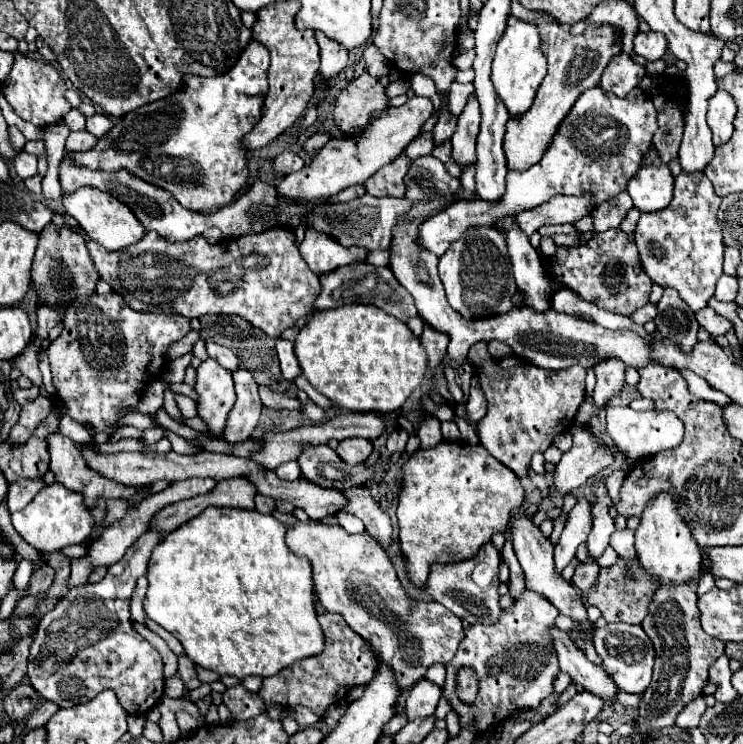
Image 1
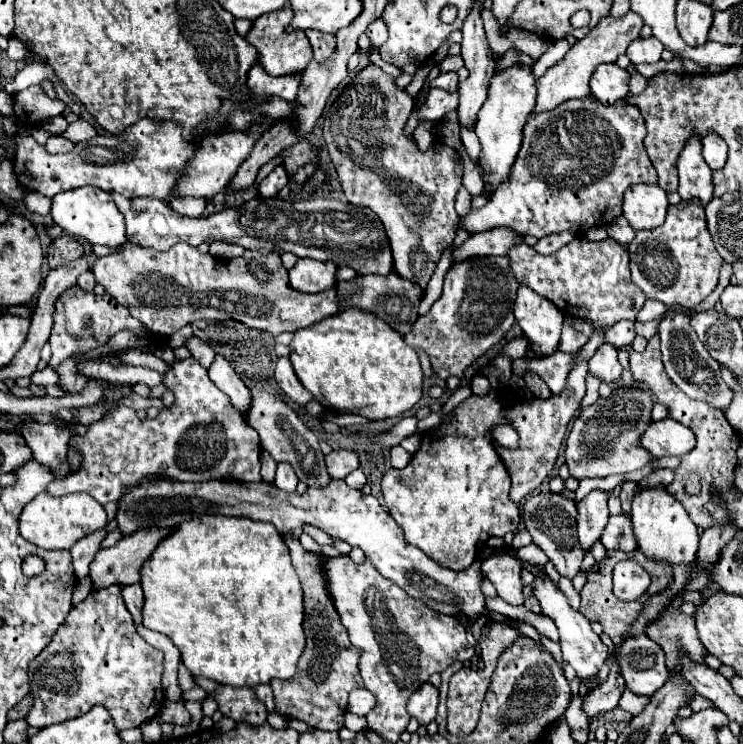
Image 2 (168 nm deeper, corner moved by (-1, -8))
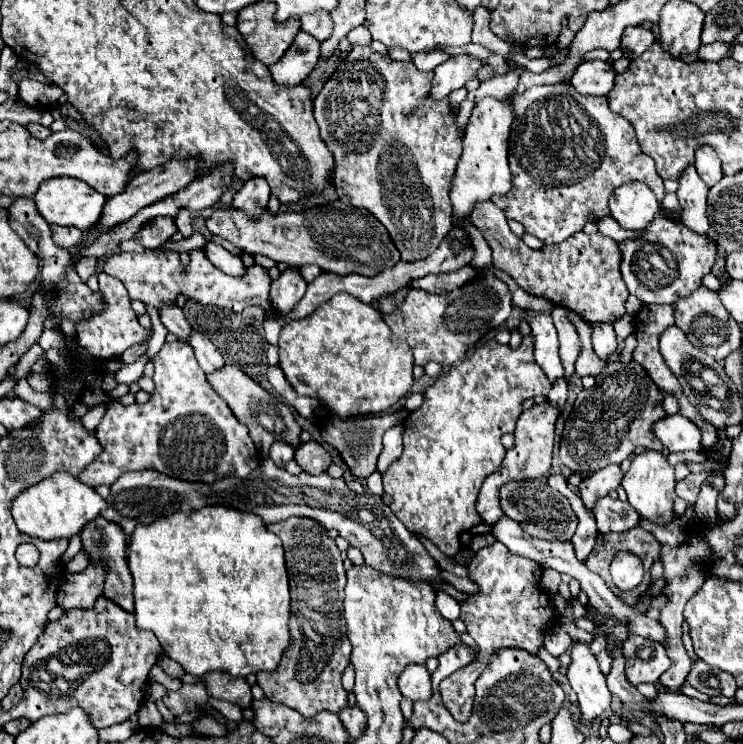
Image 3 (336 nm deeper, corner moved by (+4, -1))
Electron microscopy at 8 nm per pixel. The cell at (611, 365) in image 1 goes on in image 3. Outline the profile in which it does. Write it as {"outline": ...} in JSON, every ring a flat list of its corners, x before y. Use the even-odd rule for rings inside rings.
{"outline":[[593,324,591,342,595,348,595,354,603,360,609,360,617,350,617,340,613,332,613,324]]}

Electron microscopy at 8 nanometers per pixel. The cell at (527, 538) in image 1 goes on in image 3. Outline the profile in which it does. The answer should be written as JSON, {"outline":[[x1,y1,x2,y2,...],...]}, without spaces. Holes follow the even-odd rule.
{"outline":[[587,644,571,646,571,664,567,670,567,680,577,694,579,720,589,726,595,718,599,718,611,704,611,692,607,690,605,676,601,674,595,656,591,654]]}

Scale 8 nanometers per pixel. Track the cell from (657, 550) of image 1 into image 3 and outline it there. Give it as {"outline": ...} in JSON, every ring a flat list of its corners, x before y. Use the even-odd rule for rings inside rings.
{"outline":[[645,450,637,454,623,478,623,488,629,496,629,504,647,520,655,524,667,524,673,520,673,500,675,500,675,470,667,458,657,450]]}

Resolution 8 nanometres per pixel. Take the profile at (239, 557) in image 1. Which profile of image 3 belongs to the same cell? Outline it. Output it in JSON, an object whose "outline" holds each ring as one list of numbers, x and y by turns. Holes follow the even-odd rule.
{"outline":[[205,506,197,512,175,512,171,516,163,516,161,520,155,520,153,524,145,526,145,528,137,528,137,532,133,532,133,536,129,536,129,544,127,544,127,562,129,562,129,570,133,576,133,596,135,596,135,620,137,620,137,628,139,630,151,630,161,648,163,654,167,654,169,658,173,658,175,662,181,664,181,668,187,674,193,676,205,676,207,672,215,672,215,670,223,670,229,672,231,676,247,676,247,674,257,674,261,670,275,670,283,650,289,644,289,584,287,584,287,568,285,568,285,556,283,556,283,544,281,540,271,534,269,530,265,532,265,524,261,520,261,516,251,514,251,512,237,512,233,508,225,508,225,506]]}

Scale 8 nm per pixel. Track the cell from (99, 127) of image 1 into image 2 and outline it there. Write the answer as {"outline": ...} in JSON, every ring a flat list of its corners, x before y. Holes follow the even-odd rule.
{"outline":[[76,119,74,123,70,123,70,127,62,133,62,137,70,139,72,143,82,143,82,141,88,141,92,137,96,137,98,131,84,119]]}

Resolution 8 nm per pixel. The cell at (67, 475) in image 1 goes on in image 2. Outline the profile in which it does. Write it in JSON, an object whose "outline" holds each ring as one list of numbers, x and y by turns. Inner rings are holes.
{"outline":[[32,423,30,427,20,431,26,439,28,447,34,453,34,459,54,471,56,479,66,479,70,475,70,461,68,461,68,441,72,433,68,429,56,425,42,425]]}

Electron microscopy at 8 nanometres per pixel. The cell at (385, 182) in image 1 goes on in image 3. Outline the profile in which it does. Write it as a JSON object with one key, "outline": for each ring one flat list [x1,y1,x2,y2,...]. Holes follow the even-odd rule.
{"outline":[[353,46,349,50,349,54,345,56,345,60,337,66,337,70,331,74,331,78,325,82,325,86,321,88,321,92,315,98,315,120,321,128,321,138,325,140,325,144,329,146,329,150,335,156,337,168,333,174,333,186,339,194,339,200,343,200,345,204,357,206,357,208,367,208,391,234,395,246,401,252,401,260,421,260,423,256,429,256,433,250,437,250,437,246,441,244,441,240,449,234,451,230,451,200,449,200,449,190,451,190,451,180,457,168,457,160,461,156,461,142,463,142,463,132,457,128,457,110,449,104,449,100,433,100,429,96,429,88,431,88,431,80,433,80,433,72,421,72,417,70,411,62,397,62,391,60,385,54,373,52,371,46]]}

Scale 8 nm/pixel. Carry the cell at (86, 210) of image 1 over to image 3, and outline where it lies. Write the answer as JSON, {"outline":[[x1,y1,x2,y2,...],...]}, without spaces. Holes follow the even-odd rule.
{"outline":[[53,178,53,180,45,180,45,184,41,184,41,188,37,190,37,194,33,196,39,214,49,222,49,224,57,224,57,226,77,226,79,230,87,232,97,224,97,218,101,216,101,210,105,206,105,196,95,192,89,184,77,180,77,178]]}

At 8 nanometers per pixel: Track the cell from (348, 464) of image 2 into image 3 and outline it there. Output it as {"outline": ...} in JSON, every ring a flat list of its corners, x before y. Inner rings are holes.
{"outline":[[315,440,299,444,295,448,293,458,301,466,301,470,307,474,321,474,331,464,331,454,321,444,317,444]]}

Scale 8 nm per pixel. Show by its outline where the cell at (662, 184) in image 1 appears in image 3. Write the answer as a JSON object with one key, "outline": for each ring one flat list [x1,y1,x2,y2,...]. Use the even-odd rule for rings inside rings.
{"outline":[[629,182,611,194,609,210,623,228,641,230,659,212,659,202,645,184]]}

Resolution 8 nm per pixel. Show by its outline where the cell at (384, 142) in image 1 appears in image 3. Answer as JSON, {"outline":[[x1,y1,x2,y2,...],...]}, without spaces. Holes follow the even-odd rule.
{"outline":[[457,54,445,60,435,68,435,78,431,86,431,96,435,100,441,100,449,96,449,92,465,86,465,82,477,78,477,72,485,66,483,60,479,60,473,54]]}

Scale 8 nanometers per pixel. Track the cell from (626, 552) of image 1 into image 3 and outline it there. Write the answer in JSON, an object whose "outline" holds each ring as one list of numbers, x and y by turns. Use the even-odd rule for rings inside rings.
{"outline":[[603,496,601,500,597,500,597,504,593,506,593,516,597,520,597,530,601,534,625,532,635,528,639,522,639,516,631,504,613,500,609,496]]}

